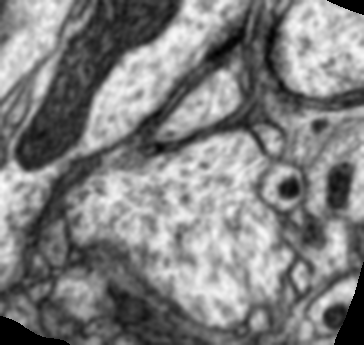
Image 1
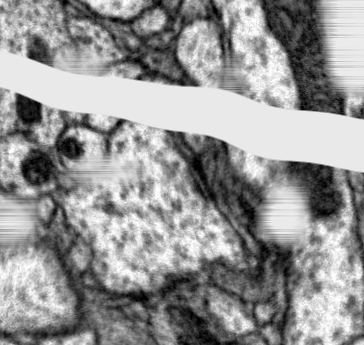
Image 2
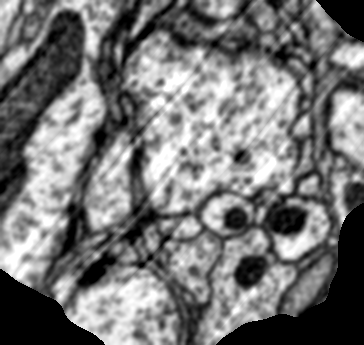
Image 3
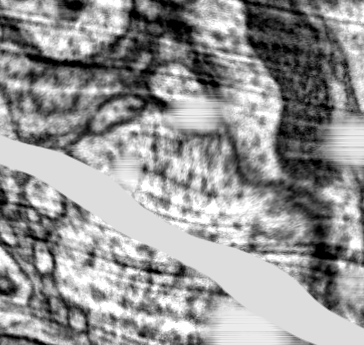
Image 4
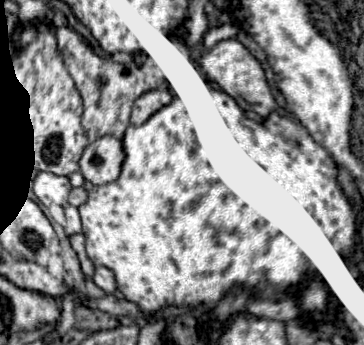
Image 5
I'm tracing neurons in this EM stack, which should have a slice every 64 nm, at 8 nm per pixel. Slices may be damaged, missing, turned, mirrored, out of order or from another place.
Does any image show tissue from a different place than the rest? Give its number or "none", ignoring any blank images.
none

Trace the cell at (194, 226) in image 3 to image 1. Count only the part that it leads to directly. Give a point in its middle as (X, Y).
(271, 139)

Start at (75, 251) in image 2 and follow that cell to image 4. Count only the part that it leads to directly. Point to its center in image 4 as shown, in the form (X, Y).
(78, 321)

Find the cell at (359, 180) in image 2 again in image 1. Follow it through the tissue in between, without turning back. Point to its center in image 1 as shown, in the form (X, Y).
(13, 118)

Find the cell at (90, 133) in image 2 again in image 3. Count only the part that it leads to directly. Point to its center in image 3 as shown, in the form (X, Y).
(226, 213)

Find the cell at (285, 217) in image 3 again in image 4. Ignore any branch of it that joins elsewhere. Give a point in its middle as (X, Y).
(5, 230)

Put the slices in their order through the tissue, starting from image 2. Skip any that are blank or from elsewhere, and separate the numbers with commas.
2, 3, 1, 5, 4

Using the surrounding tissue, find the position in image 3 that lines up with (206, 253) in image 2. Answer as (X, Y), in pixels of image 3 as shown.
(177, 70)

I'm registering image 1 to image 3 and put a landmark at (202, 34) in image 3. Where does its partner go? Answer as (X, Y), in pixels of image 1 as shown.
(113, 251)

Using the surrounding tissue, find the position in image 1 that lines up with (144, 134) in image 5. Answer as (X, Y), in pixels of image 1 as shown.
(260, 159)

